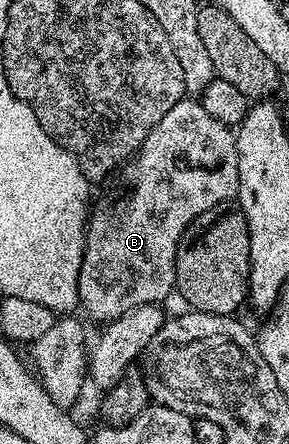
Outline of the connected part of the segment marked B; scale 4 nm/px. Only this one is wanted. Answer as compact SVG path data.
M183 99L168 111L168 115L164 115L164 119L160 119L160 123L156 123L156 127L152 127L130 167L130 194L126 197L126 209L109 213L106 209L95 208L86 227L78 304L81 312L101 323L114 321L141 305L165 302L165 297L175 292L176 251L184 231L204 211L227 204L237 194L238 143L231 126L208 115L201 100Z

